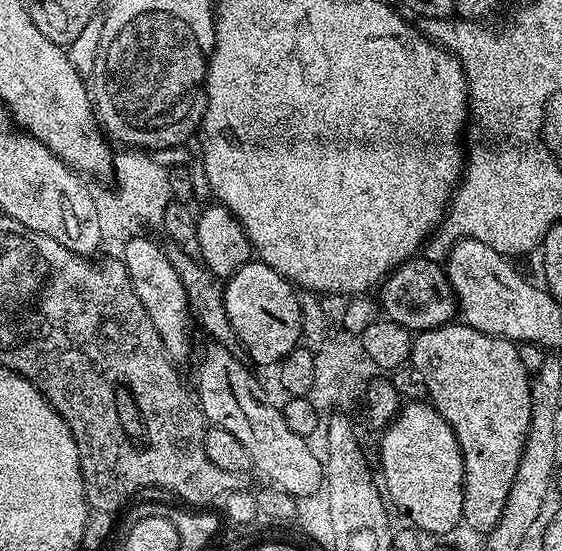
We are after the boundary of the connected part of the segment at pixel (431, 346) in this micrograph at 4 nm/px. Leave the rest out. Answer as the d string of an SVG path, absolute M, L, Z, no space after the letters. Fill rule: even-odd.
M451 323L435 329L421 330L413 338L409 364L423 375L429 400L439 415L450 424L462 449L462 462L466 468L462 512L465 528L475 529L480 535L486 535L496 527L501 512L504 511L529 433L532 377L520 361L518 345L508 338L493 337L474 330L465 323Z

